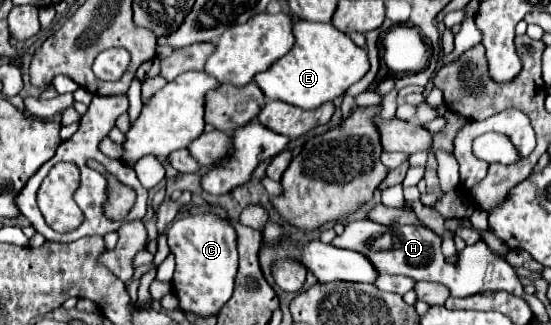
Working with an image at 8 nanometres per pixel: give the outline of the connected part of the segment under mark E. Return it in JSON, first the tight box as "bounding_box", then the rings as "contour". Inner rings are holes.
{"bounding_box":[255,20,369,108],"contour":[[[297,20],[293,24],[295,44],[271,68],[255,74],[255,84],[263,90],[267,100],[281,100],[299,108],[317,108],[323,102],[333,102],[345,90],[363,78],[369,68],[367,52],[353,44],[353,40],[339,32],[333,24]]]}

